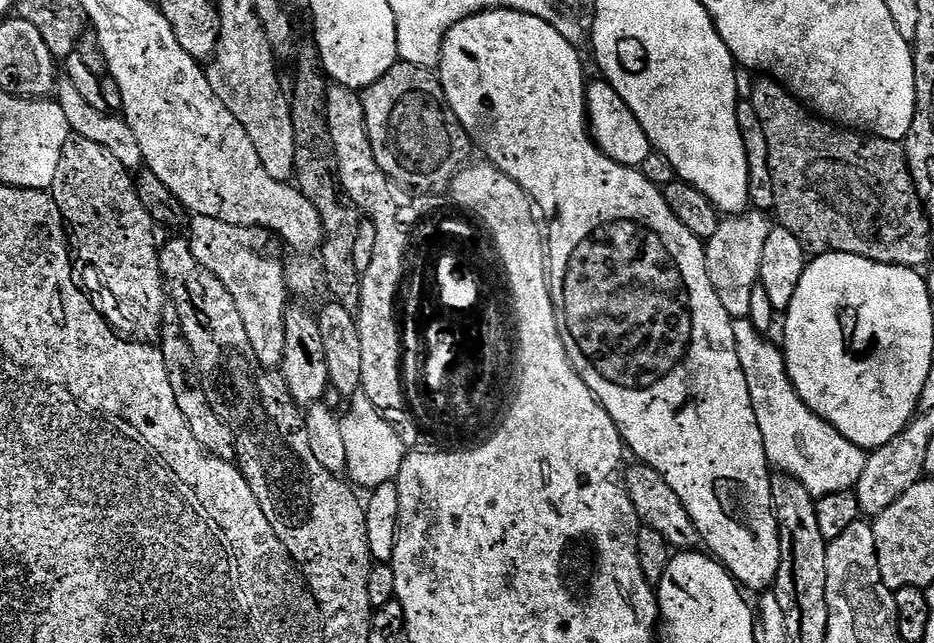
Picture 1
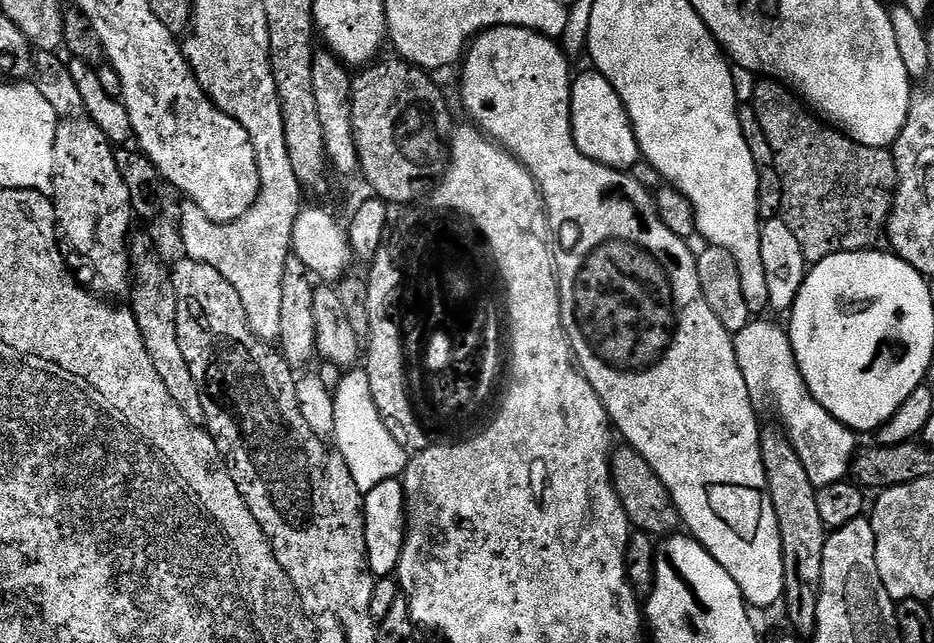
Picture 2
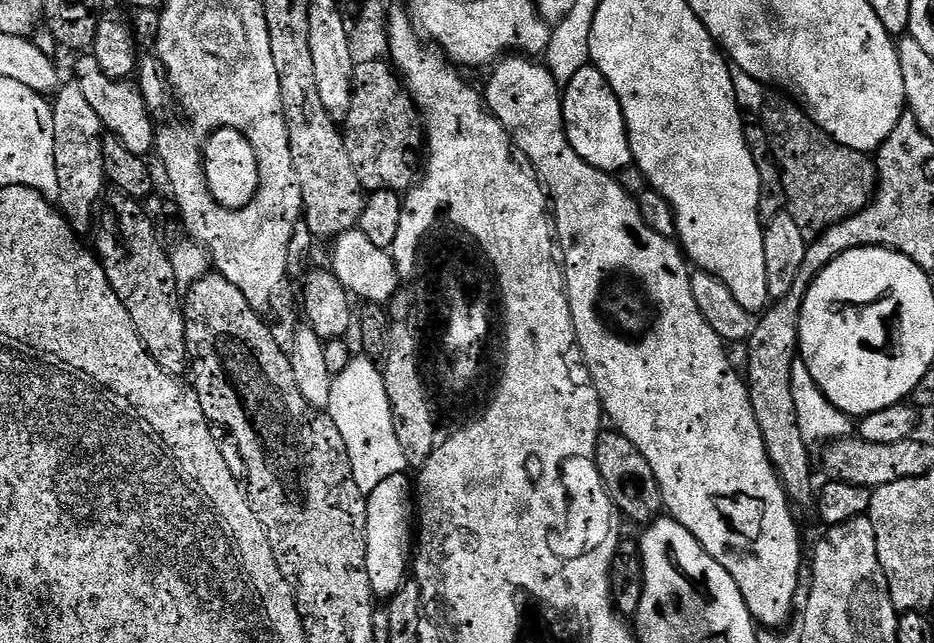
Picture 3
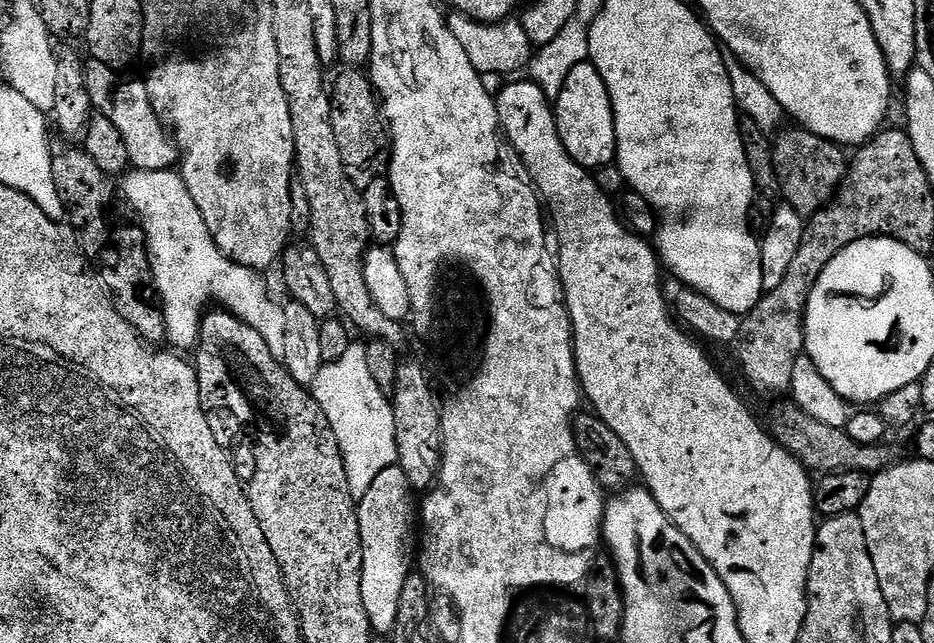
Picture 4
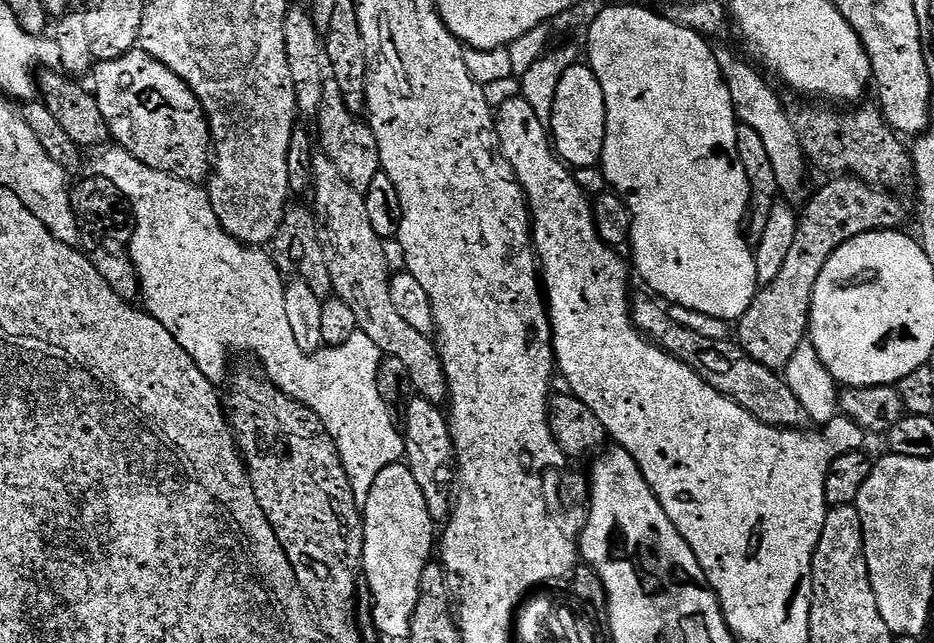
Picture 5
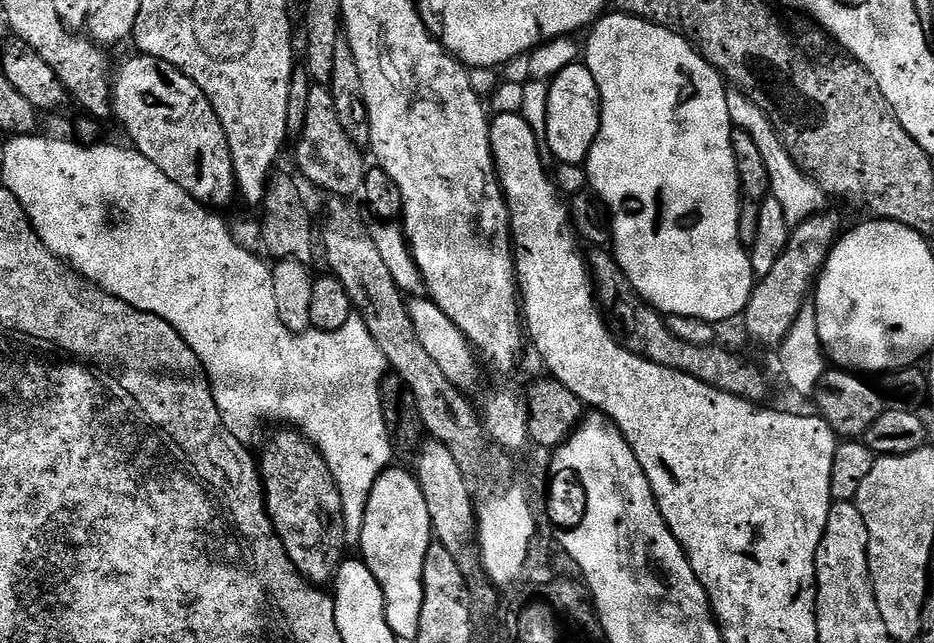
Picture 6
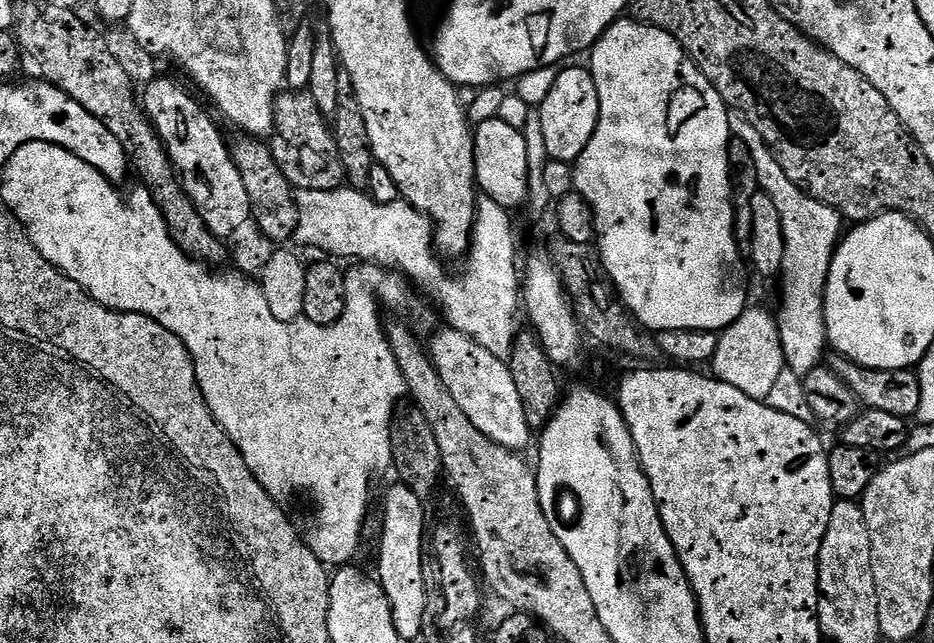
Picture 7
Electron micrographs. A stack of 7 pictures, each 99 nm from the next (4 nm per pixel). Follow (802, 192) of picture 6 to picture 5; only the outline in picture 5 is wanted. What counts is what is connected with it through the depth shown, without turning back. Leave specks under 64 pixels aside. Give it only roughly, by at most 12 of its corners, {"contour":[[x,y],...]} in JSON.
{"contour":[[728,48],[715,53],[737,121],[758,130],[779,195],[810,192],[793,117],[779,94]]}

